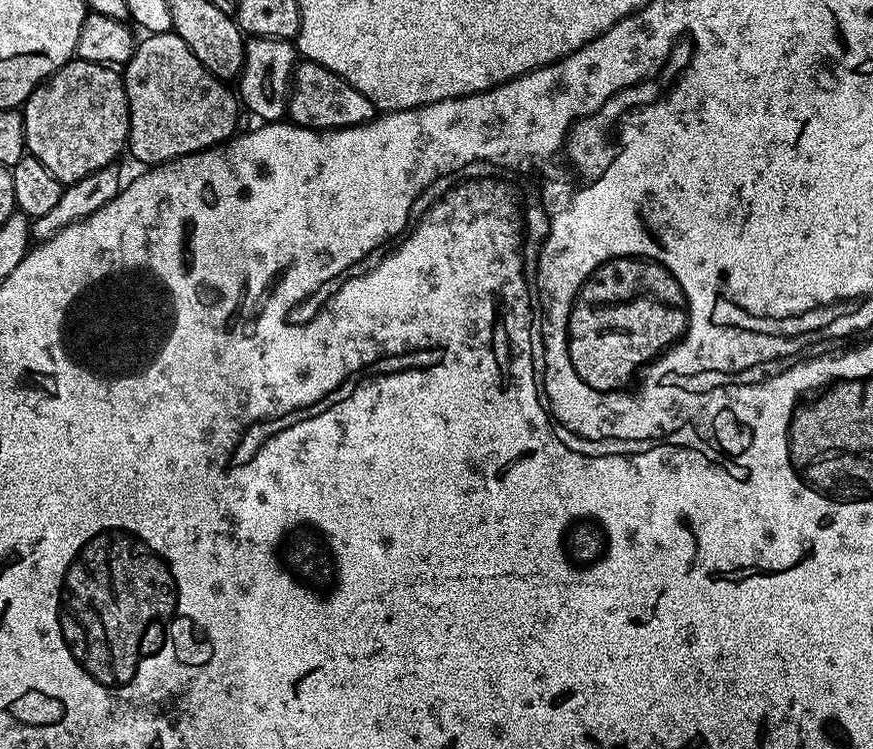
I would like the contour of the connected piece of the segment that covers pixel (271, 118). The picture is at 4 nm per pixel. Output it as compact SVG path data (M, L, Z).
M253 36L244 41L244 65L238 77L236 94L239 103L263 123L277 123L287 115L292 73L296 71L298 53L292 40L273 36Z

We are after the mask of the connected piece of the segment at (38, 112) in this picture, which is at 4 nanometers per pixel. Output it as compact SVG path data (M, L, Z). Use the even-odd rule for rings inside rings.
M79 58L69 60L54 75L48 77L44 83L39 84L30 93L28 99L22 105L22 115L24 118L24 143L27 155L38 158L38 162L42 162L42 166L46 166L46 170L50 170L50 174L54 174L54 178L58 178L60 183L65 186L78 182L78 178L86 178L86 174L94 174L94 170L102 170L109 167L115 161L112 159L120 151L122 153L125 151L128 142L128 99L124 93L124 81L121 73L115 67L106 64L95 64L94 62L86 62Z

